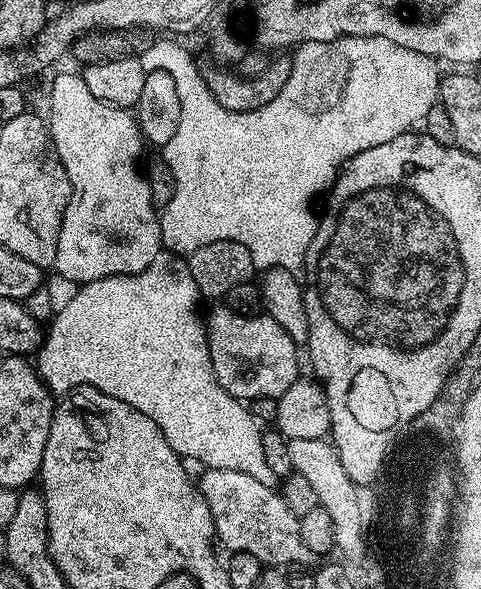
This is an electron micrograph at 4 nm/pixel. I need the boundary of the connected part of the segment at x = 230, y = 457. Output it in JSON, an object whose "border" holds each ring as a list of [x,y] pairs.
{"border":[[[343,36],[328,42],[310,42],[301,44],[295,49],[296,56],[291,57],[290,78],[286,78],[286,84],[282,86],[282,90],[272,102],[258,110],[228,112],[212,95],[209,81],[207,79],[204,81],[200,77],[196,64],[187,50],[172,40],[175,39],[153,39],[150,50],[146,50],[146,54],[138,57],[140,65],[144,69],[161,68],[166,70],[166,74],[170,74],[170,78],[174,78],[174,87],[178,89],[178,102],[182,102],[182,119],[178,121],[178,130],[175,132],[174,138],[170,138],[170,142],[163,145],[162,148],[162,158],[170,166],[176,183],[174,198],[170,198],[168,205],[159,213],[160,243],[167,250],[160,251],[146,270],[133,276],[111,276],[79,285],[74,299],[66,306],[55,309],[53,316],[56,317],[53,318],[52,325],[47,325],[44,343],[41,344],[39,353],[35,357],[34,367],[40,373],[49,392],[53,394],[67,394],[76,388],[97,388],[102,390],[102,394],[110,394],[114,398],[126,402],[126,406],[134,406],[134,410],[142,410],[142,414],[146,414],[146,418],[154,418],[154,422],[158,422],[162,434],[166,434],[166,442],[170,442],[172,449],[182,458],[193,456],[204,468],[238,470],[242,474],[250,474],[250,478],[258,478],[258,482],[275,485],[278,478],[274,474],[274,470],[270,470],[270,466],[267,465],[266,454],[262,454],[261,425],[253,419],[249,409],[241,401],[235,400],[229,392],[222,390],[222,386],[216,381],[216,375],[210,362],[206,320],[202,312],[200,316],[200,304],[202,305],[200,291],[194,282],[194,274],[190,274],[187,259],[183,255],[175,256],[172,252],[187,254],[198,250],[198,246],[206,246],[210,242],[233,240],[246,246],[246,250],[250,250],[250,258],[256,264],[257,269],[281,268],[299,273],[304,266],[304,255],[308,252],[310,242],[314,242],[316,233],[318,212],[317,209],[316,212],[312,209],[316,196],[323,197],[331,189],[336,182],[336,177],[340,175],[344,163],[351,156],[362,154],[362,150],[370,150],[370,146],[382,146],[382,142],[390,142],[390,138],[398,138],[403,132],[413,131],[423,121],[430,108],[438,102],[442,68],[437,61],[431,60],[426,54],[418,54],[414,50],[408,50],[386,38],[377,36]]]}

